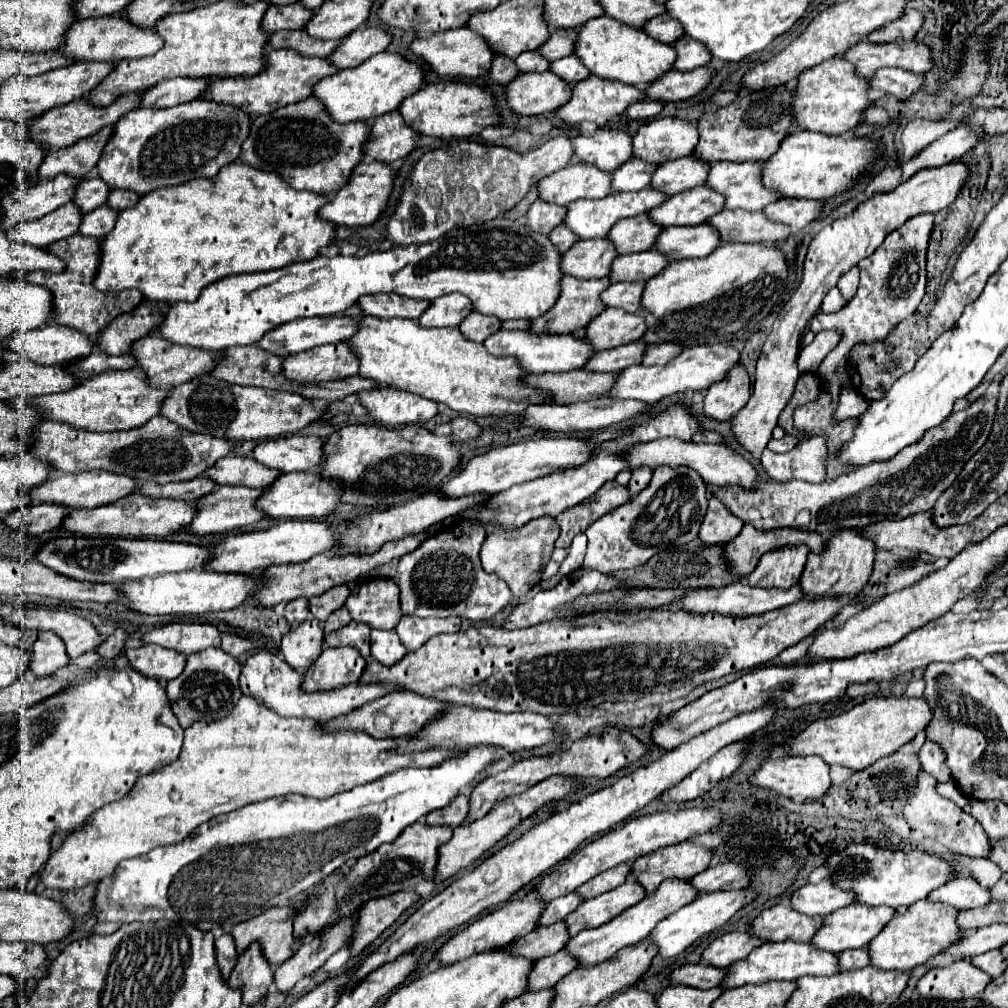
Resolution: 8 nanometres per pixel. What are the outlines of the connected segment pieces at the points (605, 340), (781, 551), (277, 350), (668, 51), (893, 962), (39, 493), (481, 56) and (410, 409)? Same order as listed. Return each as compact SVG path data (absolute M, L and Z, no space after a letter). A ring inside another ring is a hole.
M609 307L591 321L591 325L585 329L585 337L591 341L591 345L595 345L597 351L601 351L641 339L645 331L647 321L643 315Z
M785 545L773 549L759 559L755 571L747 579L755 587L787 589L799 581L807 561L807 553L807 545Z
M305 317L303 321L291 321L291 325L279 325L279 329L271 329L271 333L267 333L263 341L259 341L259 347L279 357L285 357L313 349L317 345L349 341L357 331L359 331L359 317Z
M609 15L595 17L579 29L575 55L581 57L581 61L587 65L587 69L591 69L593 75L603 79L615 79L635 87L643 87L649 85L651 81L657 81L661 75L673 69L673 63L677 59L673 45L661 43L647 35L645 31L621 23Z
M929 899L909 905L905 913L895 915L885 925L883 933L879 933L875 941L871 941L869 945L871 965L879 969L901 969L901 971L911 971L917 965L925 965L929 959L943 953L951 943L963 937L963 931L957 925L957 913L959 913L957 907L939 901L935 903Z
M54 470L47 483L43 483L41 487L31 491L31 499L33 503L57 503L57 505L65 505L69 509L93 509L93 507L101 507L101 505L109 505L115 503L121 497L127 497L129 493L135 493L137 481L127 477L127 475L119 475L119 473L109 473L109 471L87 471L87 473L77 473L77 475L63 474Z
M469 27L453 29L447 33L435 33L425 39L419 37L411 43L411 53L419 61L427 63L441 77L481 77L481 75L487 75L491 69L491 63L497 55L495 49L491 49L491 45L487 45L487 41Z
M375 387L361 391L359 401L369 409L369 415L385 427L427 423L437 415L435 401L395 387Z

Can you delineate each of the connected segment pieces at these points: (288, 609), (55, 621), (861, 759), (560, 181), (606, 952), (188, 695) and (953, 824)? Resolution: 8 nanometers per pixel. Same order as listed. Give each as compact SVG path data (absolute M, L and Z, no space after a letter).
M295 599L295 601L289 601L285 605L285 613L283 613L285 621L289 625L299 625L301 621L305 621L309 617L307 613L307 599Z
M25 609L23 627L35 629L35 631L53 631L65 643L65 651L69 659L75 659L81 653L93 651L101 643L99 633L87 619L67 611Z
M877 695L849 711L815 719L805 731L795 735L787 745L791 755L819 755L825 763L839 763L853 771L863 771L877 759L883 759L911 741L919 731L925 731L931 721L931 707L925 697L895 697Z
M571 163L539 183L539 197L555 205L569 205L577 199L601 199L609 193L613 193L611 173L589 163Z
M667 879L663 881L663 885L659 885L659 889L651 895L647 895L643 901L639 901L637 905L629 907L627 911L623 911L621 915L617 915L611 923L605 923L603 927L595 927L595 929L585 929L583 933L575 935L569 943L567 943L567 951L575 953L575 957L579 959L579 965L591 965L591 963L601 963L607 961L613 953L617 953L619 949L627 947L627 945L635 945L637 941L645 939L659 921L663 921L665 917L669 917L671 913L679 911L683 905L691 903L695 897L699 895L699 891L691 885L691 881L681 881L681 879Z
M207 647L205 651L189 655L185 671L177 679L167 683L167 697L179 725L187 729L195 721L217 721L227 717L227 713L231 713L239 697L243 695L237 681L239 673L239 661L219 647Z
M929 773L919 775L913 797L911 801L907 801L907 809L905 809L905 821L909 823L909 827L923 831L925 837L939 841L951 853L959 853L967 857L983 857L983 853L987 851L989 837L983 833L983 827L979 825L979 821L975 821L975 817L965 813L953 801L941 797L935 787L937 787L937 779L933 775Z

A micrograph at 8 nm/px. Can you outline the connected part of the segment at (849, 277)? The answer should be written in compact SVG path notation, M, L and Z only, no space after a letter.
M853 267L851 271L847 271L847 273L839 279L837 289L841 291L841 295L843 295L845 301L851 301L851 299L855 297L855 293L857 293L857 285L859 285L859 269Z

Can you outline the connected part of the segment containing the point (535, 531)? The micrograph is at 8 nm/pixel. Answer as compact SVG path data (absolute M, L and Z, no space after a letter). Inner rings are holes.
M551 517L535 519L535 521L527 523L523 529L515 529L515 531L493 529L493 533L487 535L487 539L479 551L483 569L485 569L485 573L493 573L499 579L503 579L507 583L507 587L511 589L513 597L525 597L533 587L539 585L543 569L551 561L553 543L557 537L559 537L559 527L555 525L555 521Z

